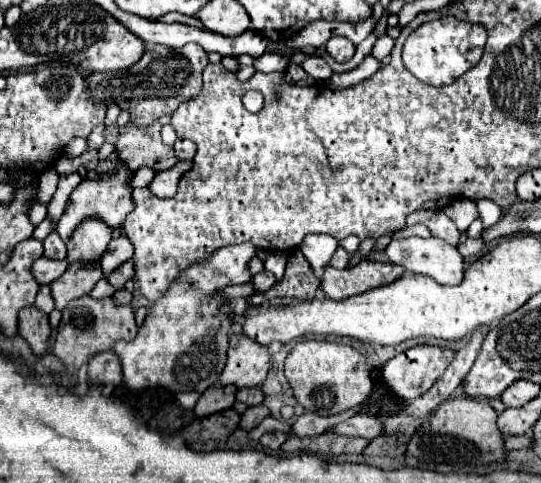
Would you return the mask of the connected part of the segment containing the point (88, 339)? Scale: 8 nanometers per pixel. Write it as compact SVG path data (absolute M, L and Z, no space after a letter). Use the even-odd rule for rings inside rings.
M83 295L79 299L73 299L63 309L63 319L57 329L57 339L53 343L53 353L69 367L81 367L87 363L93 353L109 351L117 339L133 339L137 335L137 323L133 317L131 305L115 305L115 301L103 299L91 299L89 295Z

